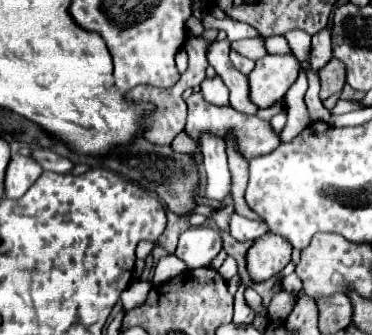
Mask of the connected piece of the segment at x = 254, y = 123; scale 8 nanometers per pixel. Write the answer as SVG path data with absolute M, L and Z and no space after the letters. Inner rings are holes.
M194 92L188 100L188 122L186 122L186 134L190 138L194 138L196 142L200 140L200 134L202 132L212 132L212 134L218 134L222 138L226 138L226 132L232 132L238 140L238 150L244 154L246 160L252 160L256 156L262 156L262 154L268 154L272 150L276 150L280 146L280 136L272 130L270 122L266 120L260 120L258 116L246 116L246 114L240 114L236 112L234 108L230 106L214 106L214 104L208 104L198 92Z

